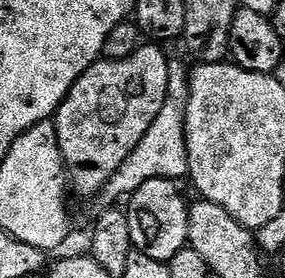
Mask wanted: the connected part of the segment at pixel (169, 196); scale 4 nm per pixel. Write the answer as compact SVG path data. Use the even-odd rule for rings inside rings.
M151 179L151 183L143 183L139 191L135 191L127 201L127 212L131 223L131 243L136 252L151 255L156 261L169 262L179 251L189 244L189 205L180 193L178 182L167 179Z

